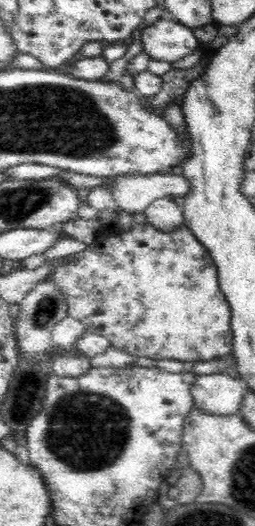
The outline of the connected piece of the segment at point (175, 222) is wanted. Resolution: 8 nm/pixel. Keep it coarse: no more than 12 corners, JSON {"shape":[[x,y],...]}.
{"shape":[[156,199],[145,211],[146,221],[170,234],[184,222],[175,200]]}

